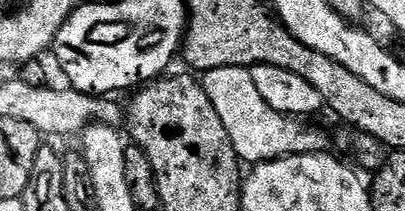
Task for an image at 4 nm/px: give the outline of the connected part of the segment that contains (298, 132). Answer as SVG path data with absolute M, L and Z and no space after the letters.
M221 67L202 74L201 84L205 95L209 95L209 103L217 110L217 115L229 131L229 139L233 143L233 151L237 151L240 162L254 167L265 161L275 161L278 157L292 157L306 153L327 153L327 137L311 123L298 117L286 117L283 113L273 111L257 87L253 84L250 69L241 67Z

